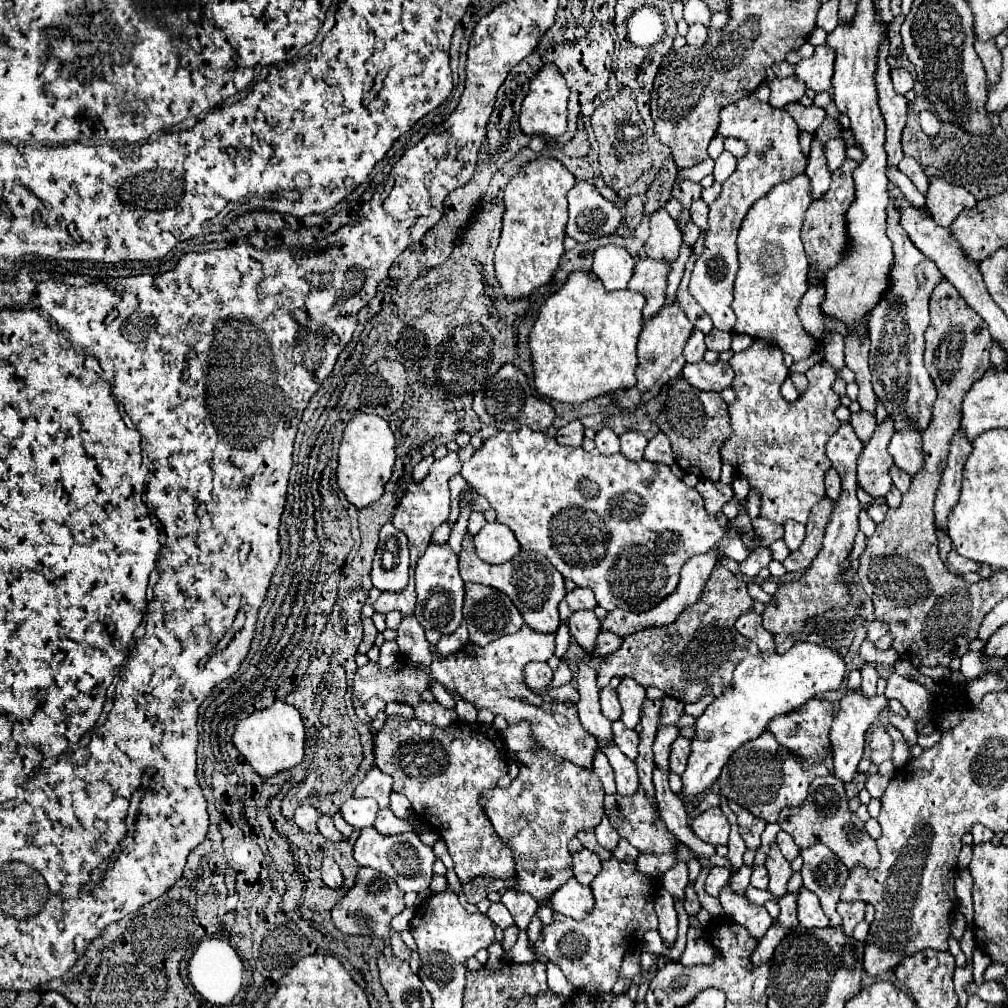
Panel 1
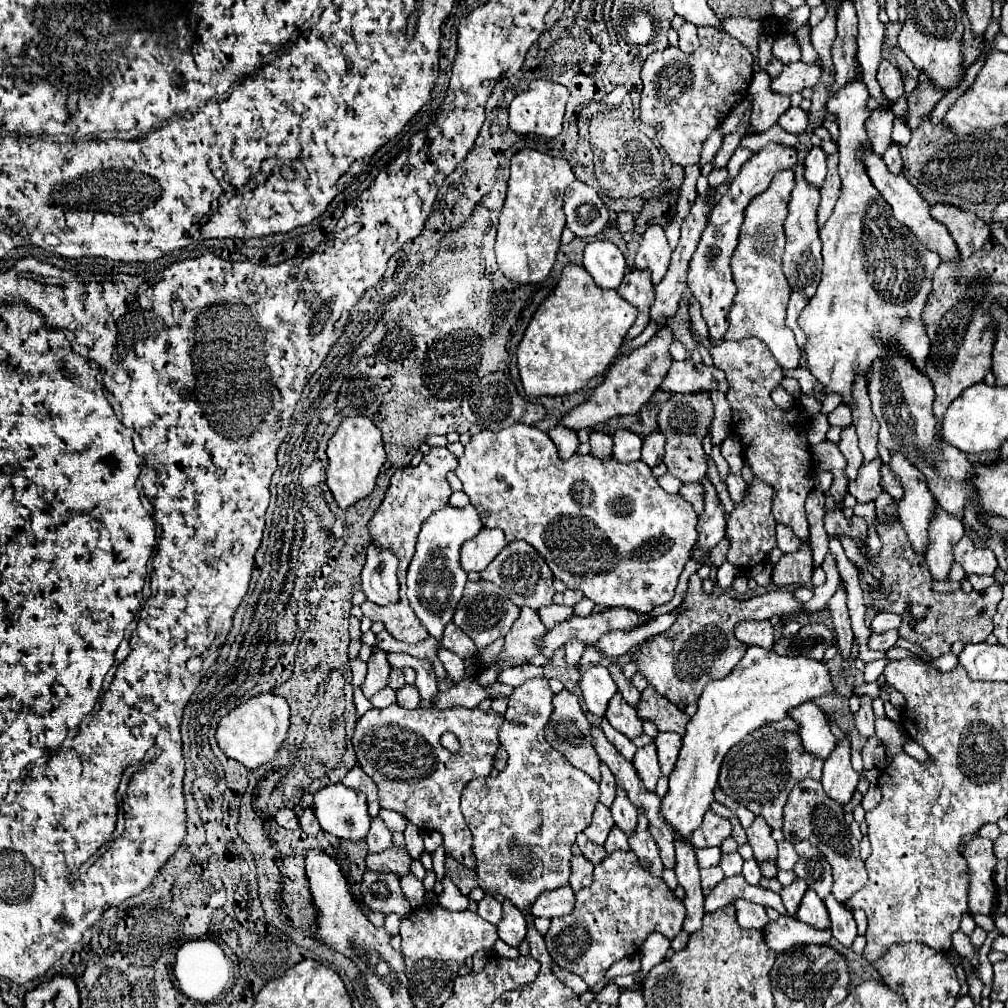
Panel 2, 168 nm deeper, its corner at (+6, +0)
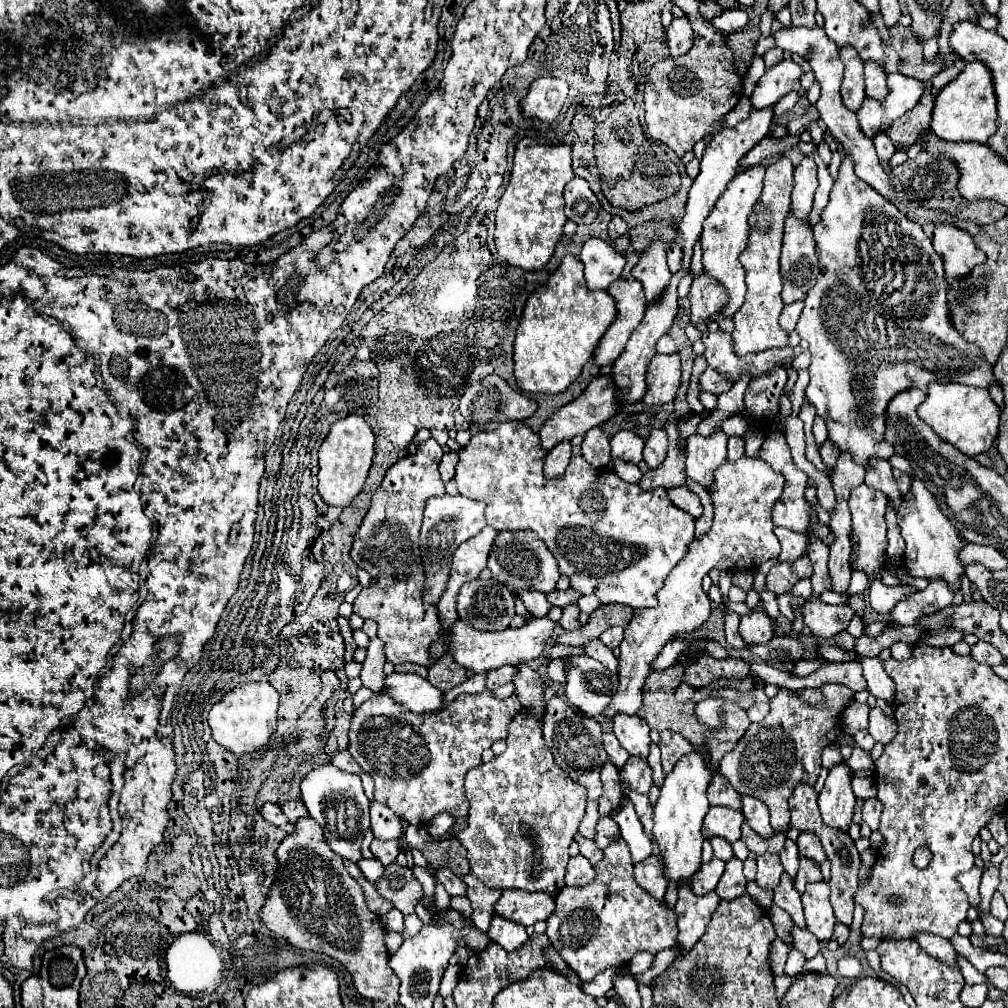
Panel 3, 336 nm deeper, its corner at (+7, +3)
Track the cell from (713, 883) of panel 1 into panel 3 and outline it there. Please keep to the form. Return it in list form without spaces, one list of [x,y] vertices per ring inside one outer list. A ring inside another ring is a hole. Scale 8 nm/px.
[[[712,858],[708,864],[702,864],[702,868],[692,878],[692,890],[694,894],[708,894],[716,888],[720,876],[724,874],[724,862],[718,858]]]

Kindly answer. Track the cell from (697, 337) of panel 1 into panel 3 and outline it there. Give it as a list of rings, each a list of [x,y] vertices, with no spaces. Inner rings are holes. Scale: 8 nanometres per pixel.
[[[664,334],[664,336],[658,340],[658,344],[656,344],[656,352],[658,352],[658,354],[674,354],[674,352],[678,352],[676,342],[672,340],[672,336]]]

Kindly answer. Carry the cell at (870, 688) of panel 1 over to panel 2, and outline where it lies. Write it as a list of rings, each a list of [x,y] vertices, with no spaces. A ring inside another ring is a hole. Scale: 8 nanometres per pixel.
[[[861,697],[861,709],[855,715],[855,729],[861,737],[875,737],[875,715],[871,709],[871,697]]]

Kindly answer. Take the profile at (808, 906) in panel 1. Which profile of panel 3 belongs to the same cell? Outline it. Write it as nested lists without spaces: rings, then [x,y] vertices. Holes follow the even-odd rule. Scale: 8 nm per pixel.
[[[826,882],[808,884],[806,892],[802,894],[806,926],[818,940],[830,940],[836,924],[836,916],[832,912],[832,904],[828,896],[830,896],[830,888]]]

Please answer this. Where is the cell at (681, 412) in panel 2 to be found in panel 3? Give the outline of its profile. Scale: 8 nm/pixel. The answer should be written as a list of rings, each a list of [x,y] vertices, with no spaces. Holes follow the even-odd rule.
[[[692,412],[666,422],[664,430],[668,432],[668,442],[670,442],[668,456],[662,462],[662,466],[658,466],[658,468],[654,468],[654,470],[650,470],[648,474],[642,476],[642,480],[638,482],[642,488],[646,488],[646,490],[648,488],[658,488],[658,486],[674,488],[674,486],[684,484],[684,480],[686,480],[686,442],[680,438],[678,428],[690,416],[692,416]]]

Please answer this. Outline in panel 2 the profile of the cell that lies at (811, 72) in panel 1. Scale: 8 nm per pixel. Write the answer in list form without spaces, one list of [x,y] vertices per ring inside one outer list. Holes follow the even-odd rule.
[[[803,61],[787,63],[779,77],[771,79],[771,91],[781,95],[801,93],[807,87],[815,87],[821,77],[821,69],[817,65],[807,65]]]

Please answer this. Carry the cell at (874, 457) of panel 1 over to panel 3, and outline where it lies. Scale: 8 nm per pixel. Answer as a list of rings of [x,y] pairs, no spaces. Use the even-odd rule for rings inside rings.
[[[866,484],[856,486],[850,492],[850,514],[852,514],[852,536],[858,540],[858,550],[850,558],[850,564],[854,570],[864,570],[868,578],[882,574],[882,554],[886,550],[886,524],[884,524],[884,510],[886,510],[886,496],[876,490],[868,488]]]

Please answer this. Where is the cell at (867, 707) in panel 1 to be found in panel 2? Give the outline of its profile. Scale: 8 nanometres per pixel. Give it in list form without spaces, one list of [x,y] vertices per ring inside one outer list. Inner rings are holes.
[[[843,739],[841,743],[837,743],[835,751],[825,759],[821,785],[823,785],[823,791],[827,793],[827,797],[835,799],[839,805],[847,805],[861,779],[867,779],[870,784],[877,784],[879,775],[880,771],[877,768],[868,771],[868,775],[857,773],[851,767],[849,741]]]

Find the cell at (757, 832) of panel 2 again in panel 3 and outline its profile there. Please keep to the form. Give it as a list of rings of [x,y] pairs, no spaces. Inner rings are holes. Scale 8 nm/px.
[[[744,796],[742,804],[744,804],[742,814],[746,816],[746,822],[750,824],[750,828],[764,840],[770,840],[774,836],[774,828],[770,826],[770,816],[768,816],[766,804],[762,804],[760,800],[756,800],[752,796]]]

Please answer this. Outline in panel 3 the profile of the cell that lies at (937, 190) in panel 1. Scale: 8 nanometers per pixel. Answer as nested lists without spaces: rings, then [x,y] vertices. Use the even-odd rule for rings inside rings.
[[[938,222],[934,226],[932,242],[934,250],[944,256],[944,270],[948,282],[964,278],[976,264],[982,264],[982,260],[986,260],[986,254],[982,254],[982,250],[974,246],[972,234],[950,222]]]

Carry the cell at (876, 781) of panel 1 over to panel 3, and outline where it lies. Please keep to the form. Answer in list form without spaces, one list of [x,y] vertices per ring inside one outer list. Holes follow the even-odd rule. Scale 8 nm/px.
[[[876,796],[864,800],[864,806],[862,806],[862,818],[864,818],[864,822],[866,822],[872,830],[878,828],[880,812],[882,812],[882,804],[880,804],[880,800],[878,800]]]

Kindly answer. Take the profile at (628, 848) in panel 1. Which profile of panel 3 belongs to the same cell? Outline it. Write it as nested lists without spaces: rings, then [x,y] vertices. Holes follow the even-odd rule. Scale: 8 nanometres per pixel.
[[[602,816],[602,820],[598,822],[598,832],[596,832],[596,838],[594,842],[598,844],[598,848],[606,848],[614,838],[620,836],[620,828],[618,824],[610,818],[610,816]]]

